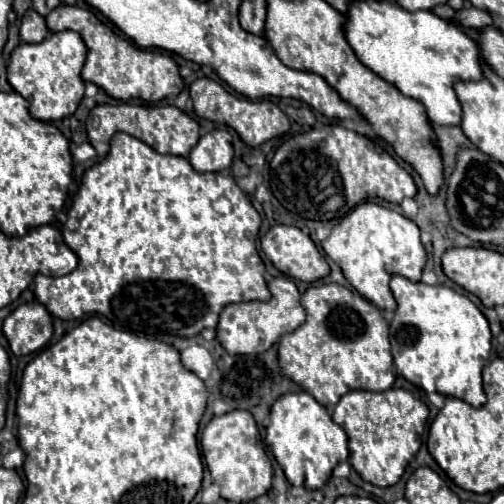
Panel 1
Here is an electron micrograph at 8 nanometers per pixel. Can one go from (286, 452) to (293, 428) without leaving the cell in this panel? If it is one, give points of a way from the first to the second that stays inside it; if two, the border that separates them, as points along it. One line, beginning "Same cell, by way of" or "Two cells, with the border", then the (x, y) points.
Same cell, by way of (281, 449)

